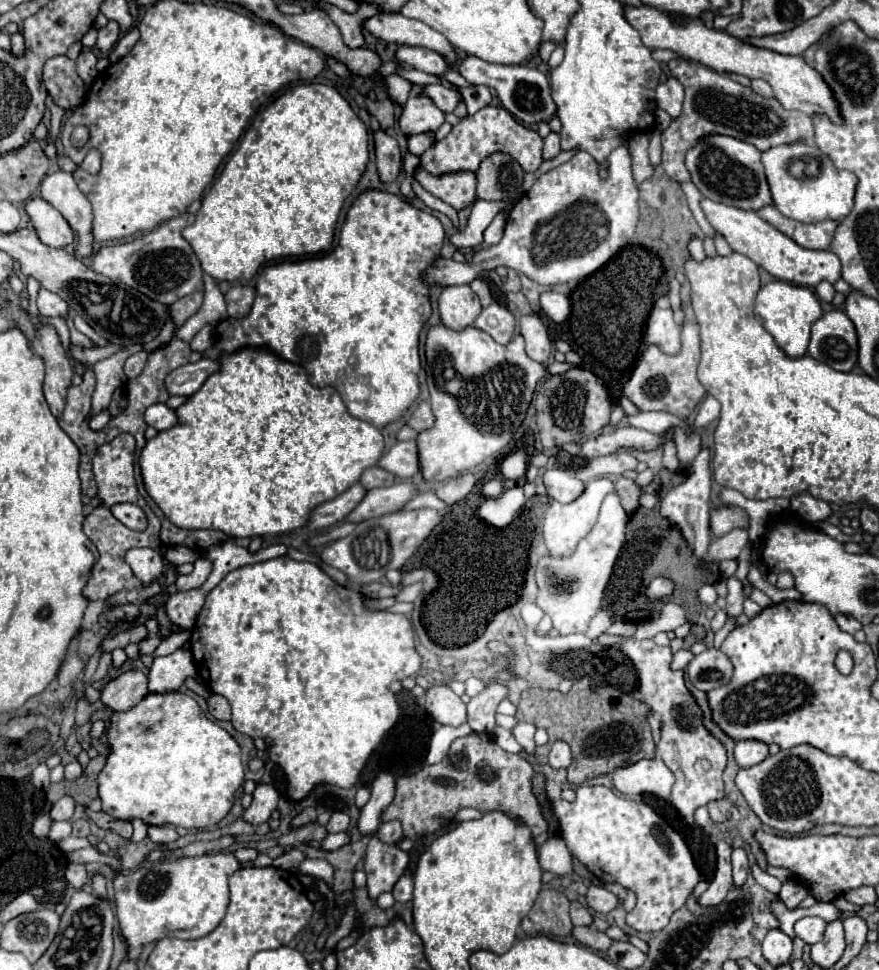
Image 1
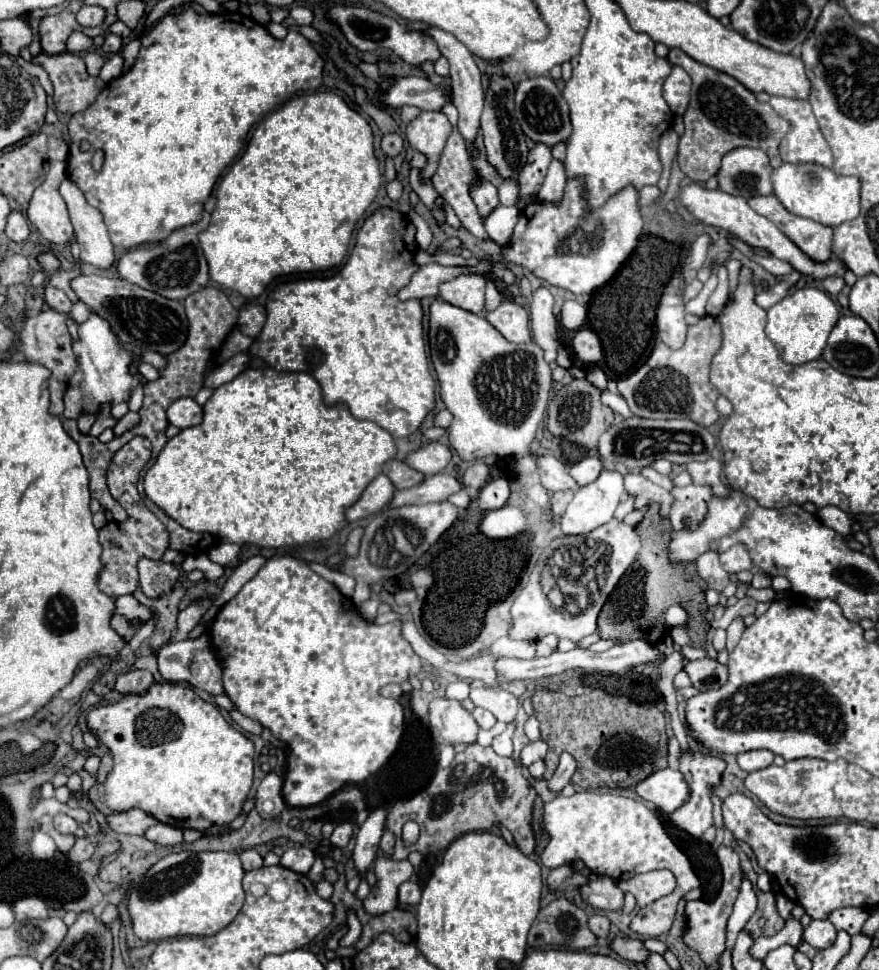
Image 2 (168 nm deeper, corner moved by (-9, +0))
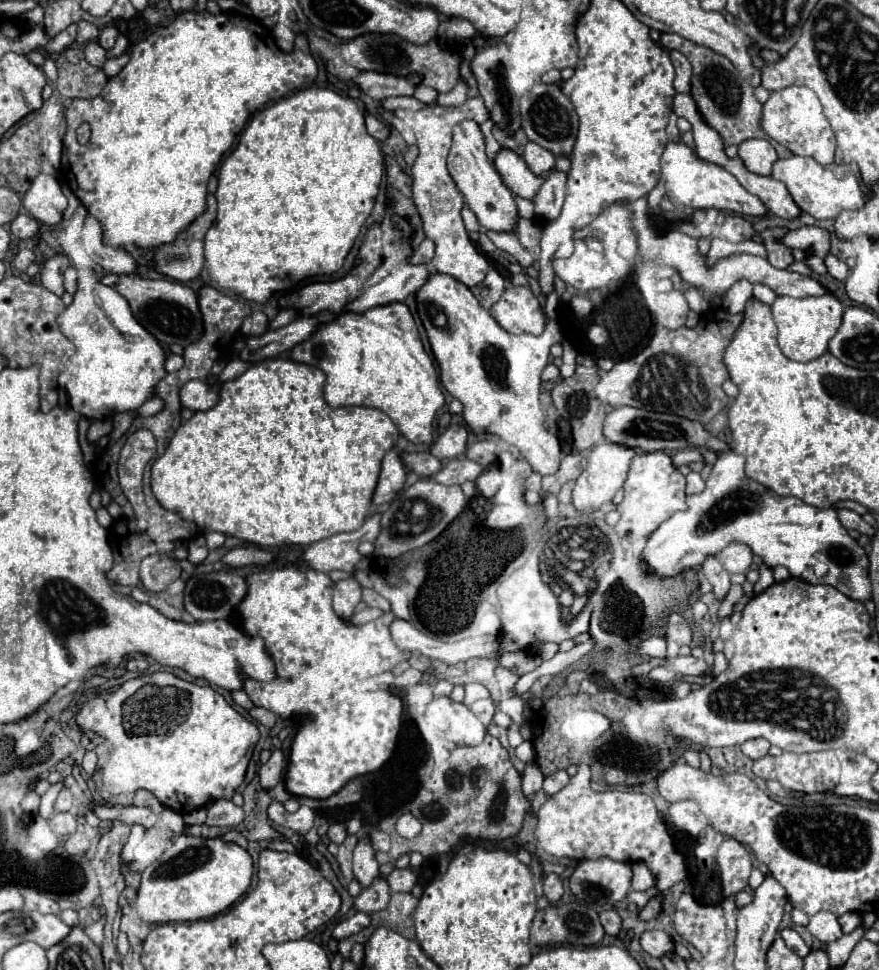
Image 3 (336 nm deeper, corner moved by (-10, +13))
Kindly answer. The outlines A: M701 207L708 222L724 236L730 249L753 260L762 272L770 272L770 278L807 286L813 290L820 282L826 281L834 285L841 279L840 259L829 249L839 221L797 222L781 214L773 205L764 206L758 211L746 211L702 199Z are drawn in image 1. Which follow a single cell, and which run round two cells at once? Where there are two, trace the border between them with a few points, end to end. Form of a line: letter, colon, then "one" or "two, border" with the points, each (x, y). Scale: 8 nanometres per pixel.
A: two, border (756, 211), (760, 217), (803, 247), (828, 249)

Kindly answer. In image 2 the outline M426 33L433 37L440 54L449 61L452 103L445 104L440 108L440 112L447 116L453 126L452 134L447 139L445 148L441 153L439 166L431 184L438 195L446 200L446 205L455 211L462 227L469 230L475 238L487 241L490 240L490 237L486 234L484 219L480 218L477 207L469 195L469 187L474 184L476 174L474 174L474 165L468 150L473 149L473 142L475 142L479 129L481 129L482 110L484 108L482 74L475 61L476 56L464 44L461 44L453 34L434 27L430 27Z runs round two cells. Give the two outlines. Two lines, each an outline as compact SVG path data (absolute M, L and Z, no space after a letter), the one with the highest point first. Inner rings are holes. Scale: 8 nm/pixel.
M430 27L426 33L433 37L440 50L440 54L445 56L447 61L449 61L451 99L453 105L458 110L458 124L456 124L458 134L461 134L461 137L463 137L466 148L472 150L473 142L475 142L479 129L481 129L482 110L484 108L484 88L481 85L482 74L475 61L476 56L473 55L464 44L461 44L461 42L459 42L450 32Z
M453 103L445 104L440 108L440 112L447 116L449 122L453 126L452 134L447 139L445 148L441 153L439 166L436 174L434 174L432 179L433 188L435 188L438 195L446 200L446 205L455 211L455 215L459 218L462 227L465 227L475 238L481 240L490 240L488 234L486 234L484 227L484 219L481 219L477 213L477 207L475 207L473 200L469 195L469 187L474 184L474 179L476 179L476 174L474 174L474 165L471 162L471 157L469 155L468 148L463 141L461 134L458 134L458 110L455 108Z

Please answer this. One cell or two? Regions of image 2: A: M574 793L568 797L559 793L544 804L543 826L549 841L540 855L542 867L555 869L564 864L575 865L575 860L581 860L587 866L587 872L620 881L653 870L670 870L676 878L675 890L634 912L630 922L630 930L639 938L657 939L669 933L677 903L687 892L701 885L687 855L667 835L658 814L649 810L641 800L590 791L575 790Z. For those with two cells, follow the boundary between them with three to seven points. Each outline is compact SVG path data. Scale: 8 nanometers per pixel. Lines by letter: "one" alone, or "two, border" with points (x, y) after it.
A: one

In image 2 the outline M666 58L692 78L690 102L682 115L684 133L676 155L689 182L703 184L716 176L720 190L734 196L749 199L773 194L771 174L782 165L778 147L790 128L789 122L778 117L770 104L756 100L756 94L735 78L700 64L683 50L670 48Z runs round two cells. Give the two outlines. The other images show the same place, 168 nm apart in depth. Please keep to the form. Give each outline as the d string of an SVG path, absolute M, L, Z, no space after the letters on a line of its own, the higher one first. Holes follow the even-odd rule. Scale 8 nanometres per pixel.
M670 48L666 56L671 65L681 66L692 78L688 108L682 115L684 133L679 138L678 165L689 182L703 184L716 176L722 158L736 148L750 147L764 150L772 168L782 165L779 143L787 134L790 124L774 113L770 104L756 100L756 94L743 84L715 68L700 64L679 48Z
M750 147L736 148L736 150L731 150L722 158L721 169L716 174L718 187L725 193L741 196L745 199L773 194L772 170L774 168L771 167L768 154L764 150Z

